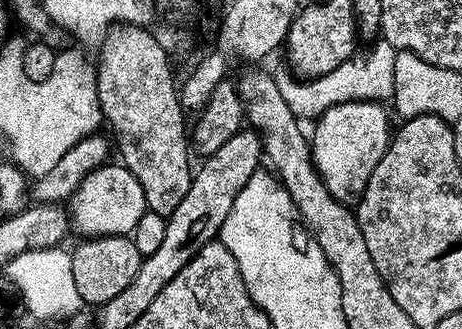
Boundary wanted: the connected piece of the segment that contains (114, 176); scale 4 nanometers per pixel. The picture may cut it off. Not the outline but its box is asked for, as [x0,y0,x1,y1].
[69,165,147,237]

